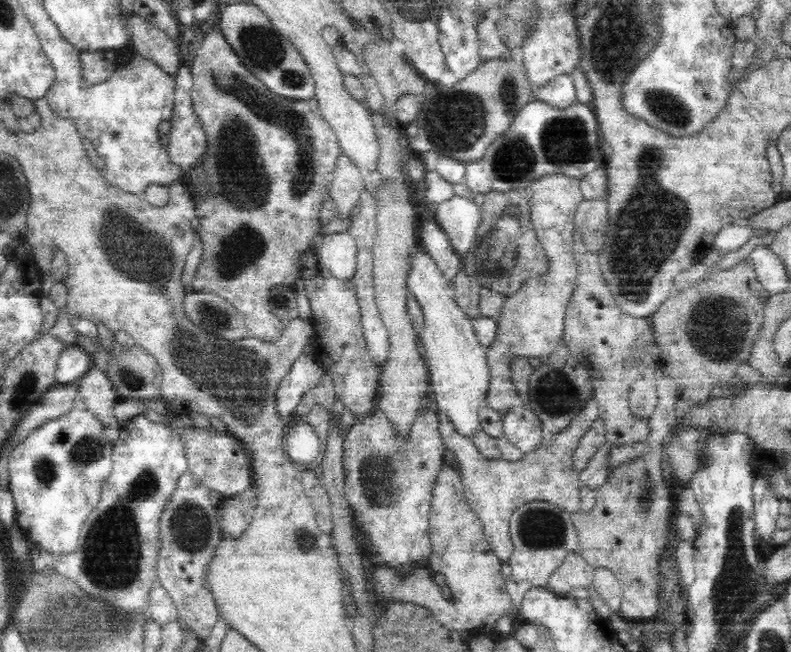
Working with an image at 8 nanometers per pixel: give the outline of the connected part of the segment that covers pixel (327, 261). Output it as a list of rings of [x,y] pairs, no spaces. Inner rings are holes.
[[[346,231],[324,234],[315,249],[319,261],[337,279],[351,283],[357,269],[359,246]]]

